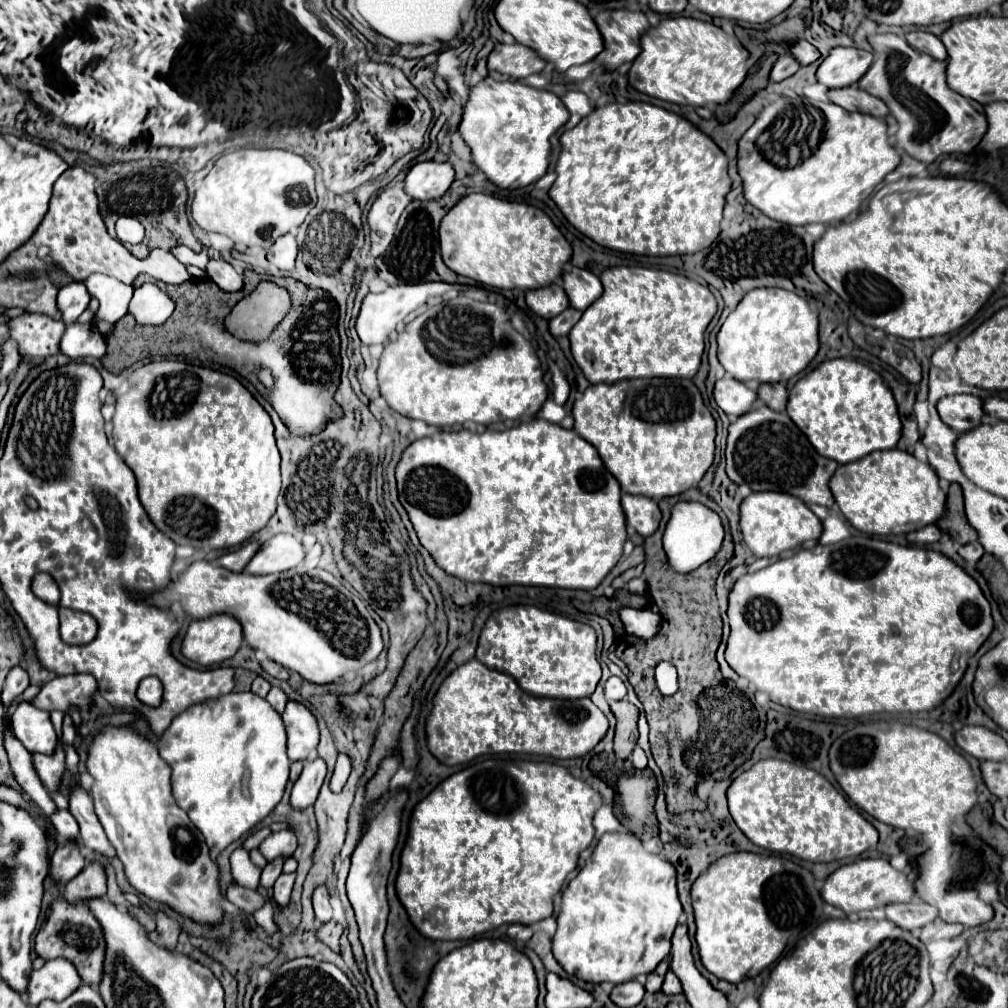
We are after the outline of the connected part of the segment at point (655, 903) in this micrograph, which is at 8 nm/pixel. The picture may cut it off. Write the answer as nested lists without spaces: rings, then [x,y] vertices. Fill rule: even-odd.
[[[628,831],[606,833],[600,837],[592,857],[562,891],[558,931],[552,941],[556,961],[566,973],[588,983],[624,983],[638,975],[652,973],[670,955],[670,937],[680,921],[682,905],[676,891],[676,869],[672,863],[648,853],[640,839]]]

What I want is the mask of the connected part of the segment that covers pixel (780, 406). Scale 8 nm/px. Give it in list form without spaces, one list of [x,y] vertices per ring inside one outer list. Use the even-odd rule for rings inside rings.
[[[764,383],[758,387],[758,397],[764,405],[768,405],[774,411],[786,411],[788,403],[788,391],[782,383]]]

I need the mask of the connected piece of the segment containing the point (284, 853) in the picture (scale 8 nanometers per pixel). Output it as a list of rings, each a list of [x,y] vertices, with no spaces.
[[[276,831],[260,843],[260,853],[270,863],[276,857],[284,857],[284,859],[292,857],[296,847],[298,847],[298,839],[292,831]]]

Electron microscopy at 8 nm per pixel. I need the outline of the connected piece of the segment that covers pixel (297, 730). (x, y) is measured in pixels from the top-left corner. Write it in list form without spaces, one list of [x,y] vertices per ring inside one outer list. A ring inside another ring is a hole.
[[[288,701],[282,713],[286,731],[288,731],[288,757],[290,761],[308,759],[316,755],[318,747],[318,721],[316,715],[298,701]]]

